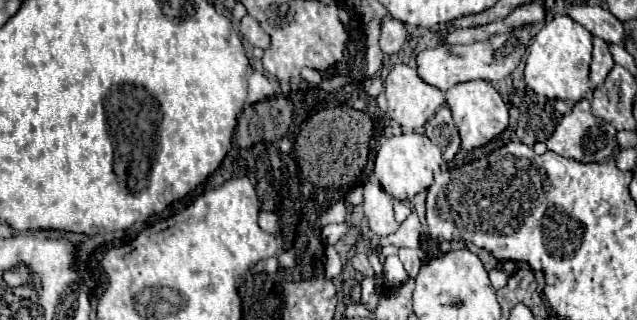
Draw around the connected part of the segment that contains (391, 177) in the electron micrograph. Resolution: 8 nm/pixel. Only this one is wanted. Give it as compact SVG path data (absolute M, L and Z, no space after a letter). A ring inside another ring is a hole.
M404 133L398 137L390 137L386 143L380 145L374 163L374 175L384 187L388 195L398 201L410 201L414 195L426 191L434 181L434 169L438 169L442 157L438 147L420 133Z

